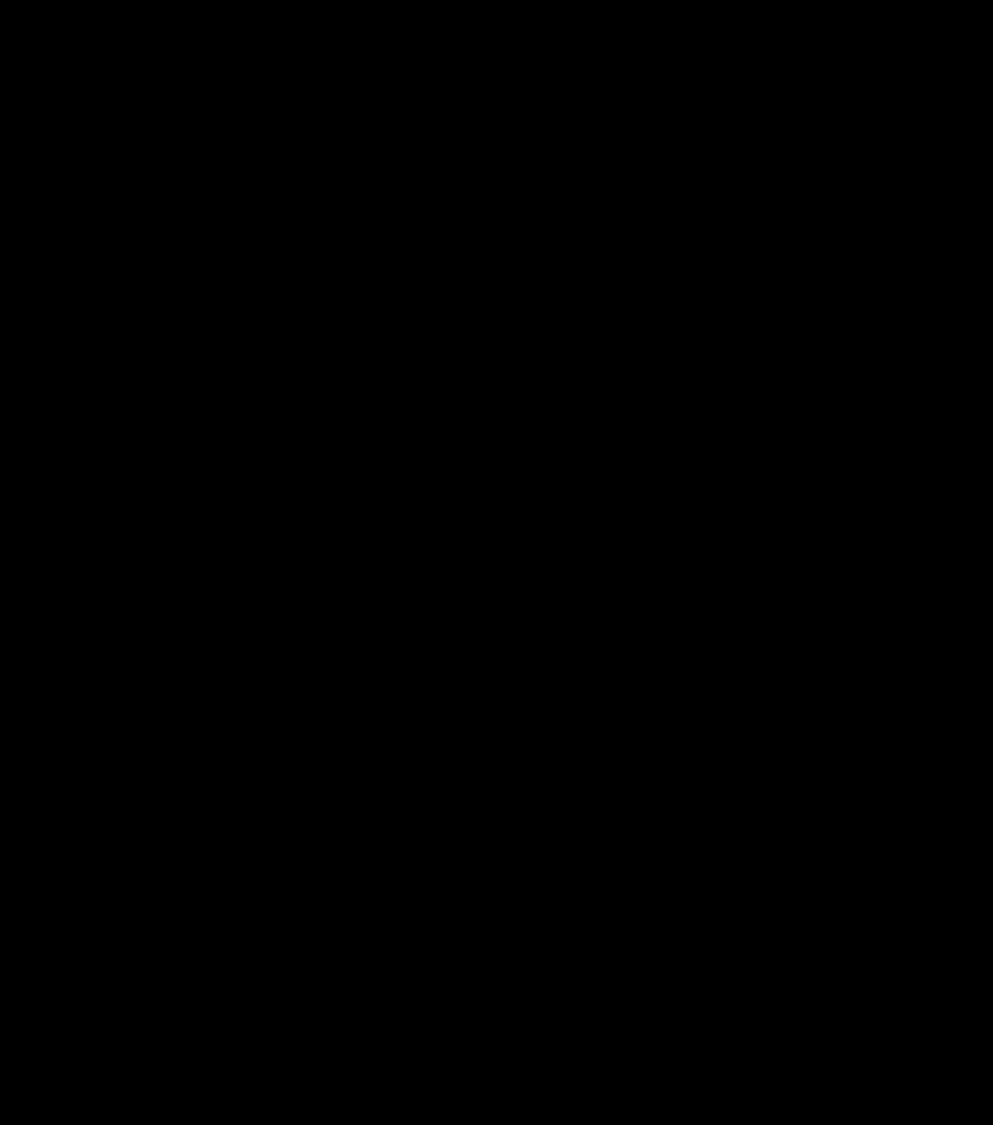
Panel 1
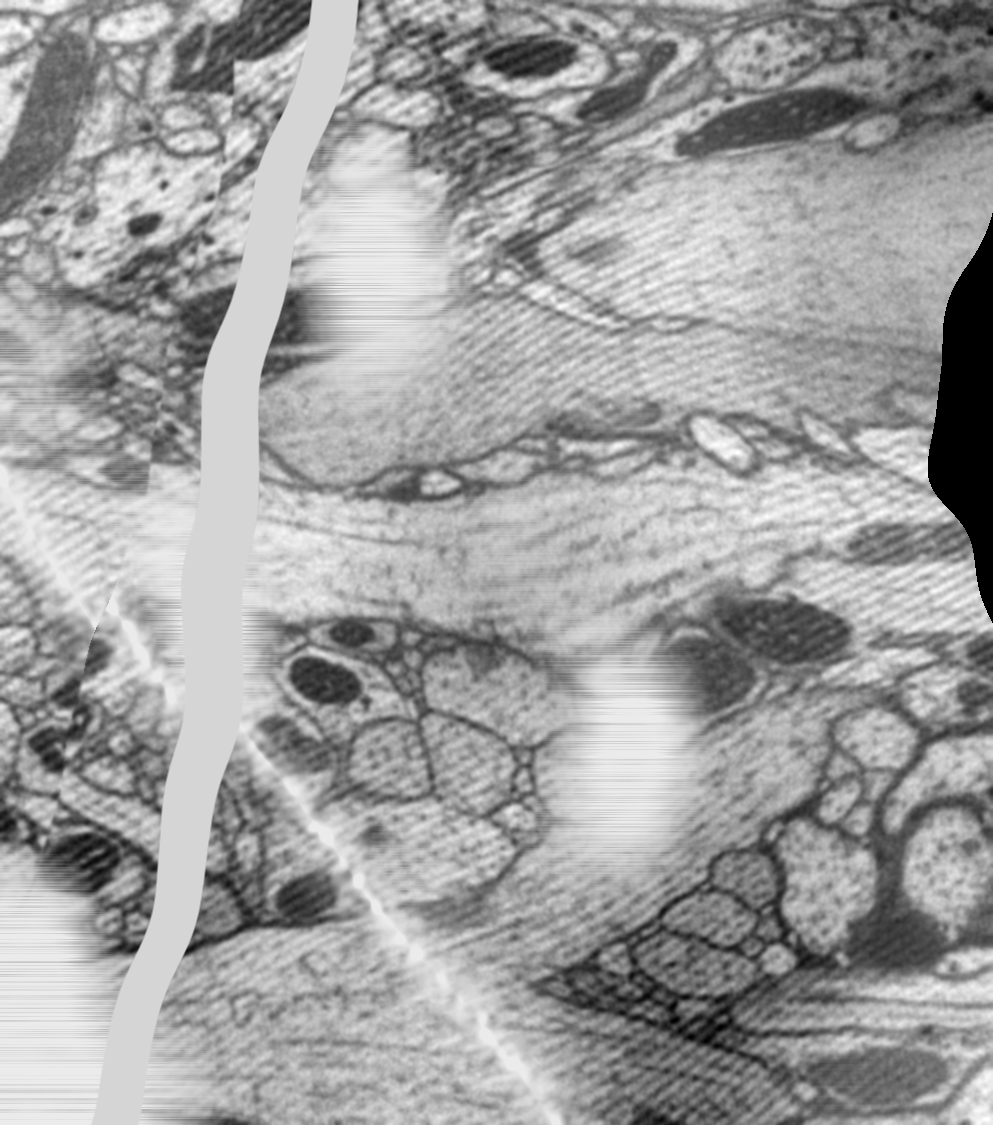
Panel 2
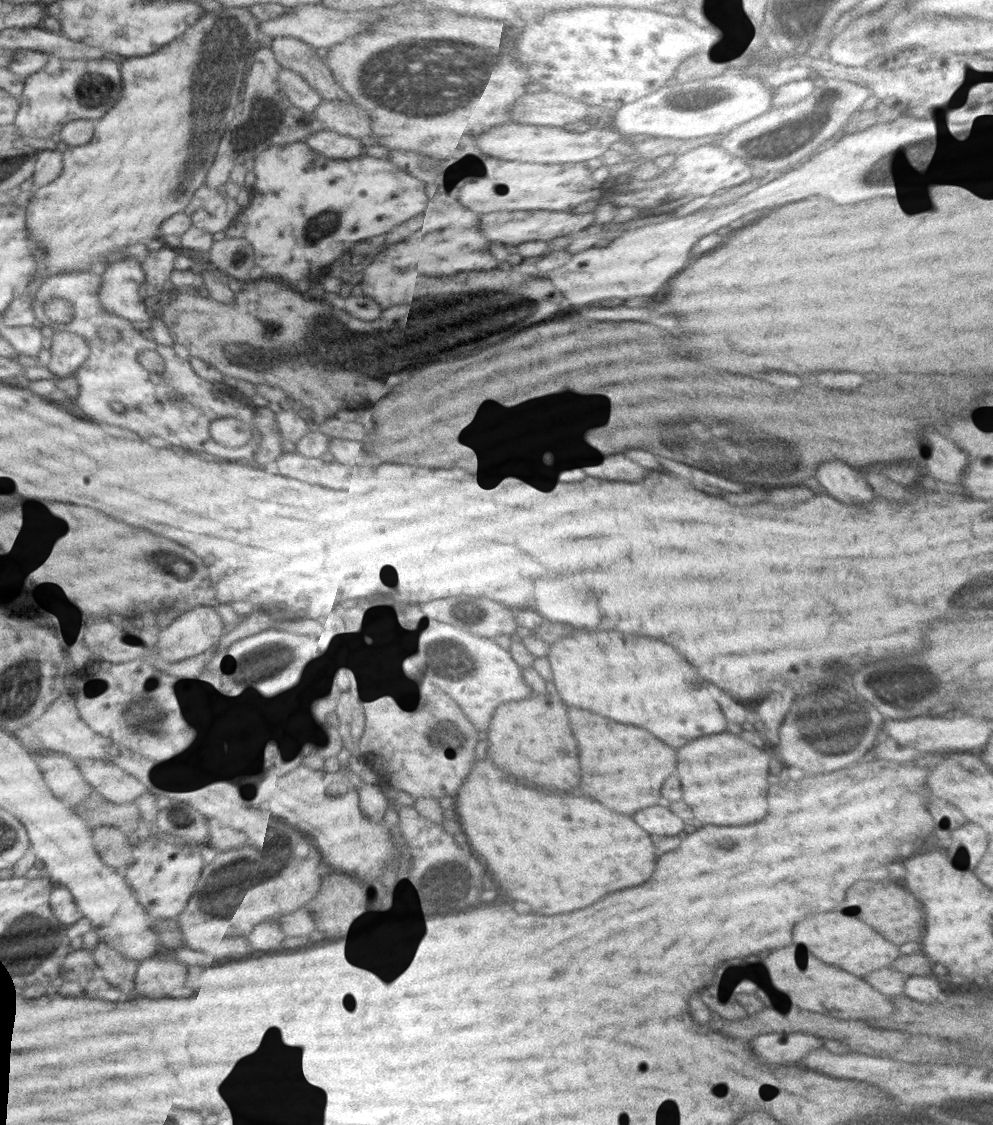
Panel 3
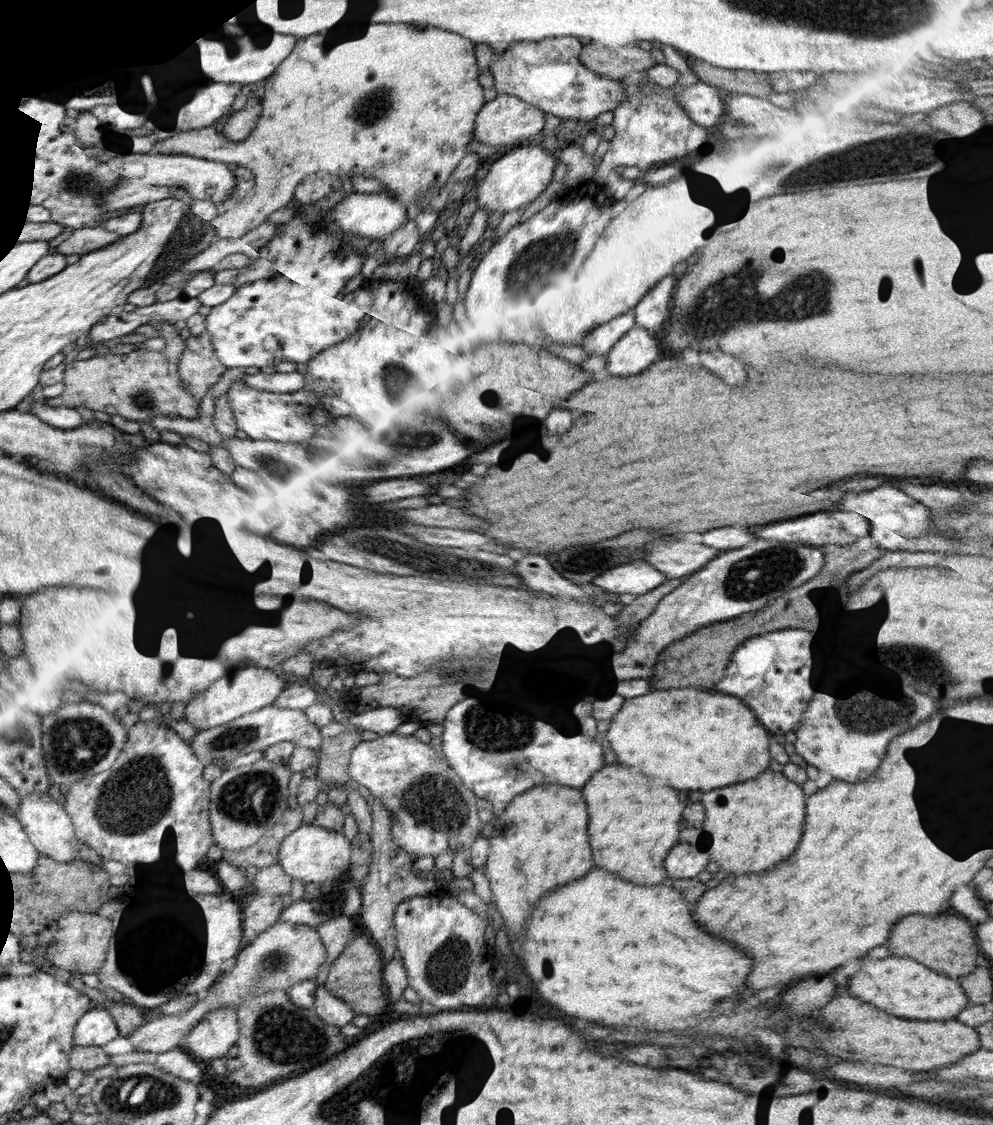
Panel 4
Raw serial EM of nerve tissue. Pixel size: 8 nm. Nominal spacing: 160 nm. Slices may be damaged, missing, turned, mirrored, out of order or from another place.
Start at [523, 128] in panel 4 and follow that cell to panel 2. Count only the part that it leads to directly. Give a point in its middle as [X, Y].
[402, 62]

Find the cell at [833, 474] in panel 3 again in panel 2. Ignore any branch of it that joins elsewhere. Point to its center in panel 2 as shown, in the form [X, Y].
[711, 433]

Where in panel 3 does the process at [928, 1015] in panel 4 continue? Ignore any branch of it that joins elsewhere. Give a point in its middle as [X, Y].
[838, 939]

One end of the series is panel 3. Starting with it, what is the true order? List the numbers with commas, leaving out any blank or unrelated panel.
3, 2, 4

